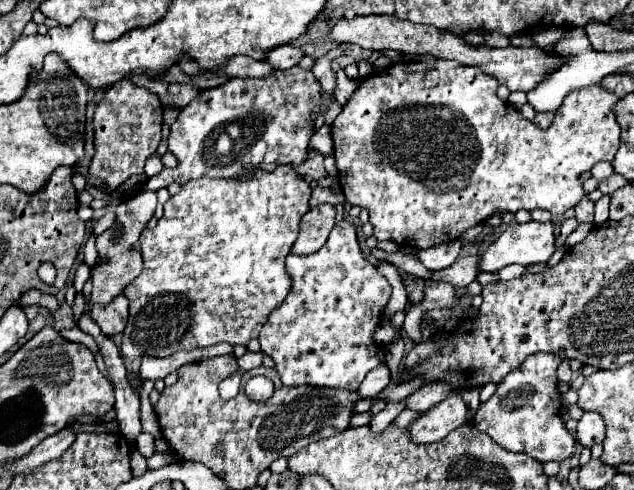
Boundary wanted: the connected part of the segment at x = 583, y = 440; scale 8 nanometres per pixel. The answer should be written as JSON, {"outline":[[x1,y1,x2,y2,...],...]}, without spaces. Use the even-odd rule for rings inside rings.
{"outline":[[585,412,577,426,577,440,581,446,595,446,605,440,605,422,595,412]]}

